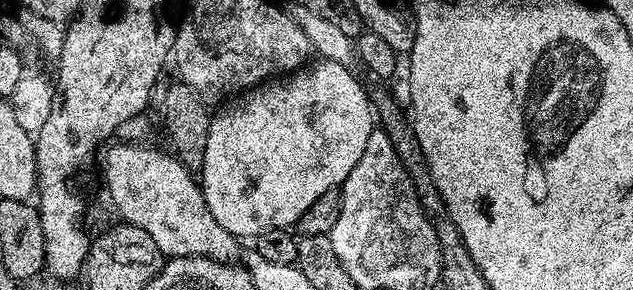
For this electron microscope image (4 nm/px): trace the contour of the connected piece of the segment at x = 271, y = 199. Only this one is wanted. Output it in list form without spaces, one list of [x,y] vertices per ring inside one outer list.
[[[333,58],[323,60],[312,60],[293,70],[292,73],[275,78],[269,78],[266,82],[261,82],[259,86],[254,86],[250,90],[245,90],[243,94],[235,95],[231,100],[225,101],[219,107],[220,110],[211,115],[210,136],[206,136],[206,160],[202,171],[202,189],[204,199],[214,215],[214,220],[222,224],[226,232],[230,232],[235,238],[241,240],[254,240],[260,233],[268,230],[284,229],[295,227],[296,221],[322,196],[322,192],[330,192],[343,186],[346,176],[350,176],[350,171],[354,169],[354,164],[358,164],[358,159],[366,148],[366,140],[370,140],[370,132],[374,129],[374,106],[370,101],[370,94],[364,91],[364,86],[352,75],[353,71],[347,66],[338,64]]]

